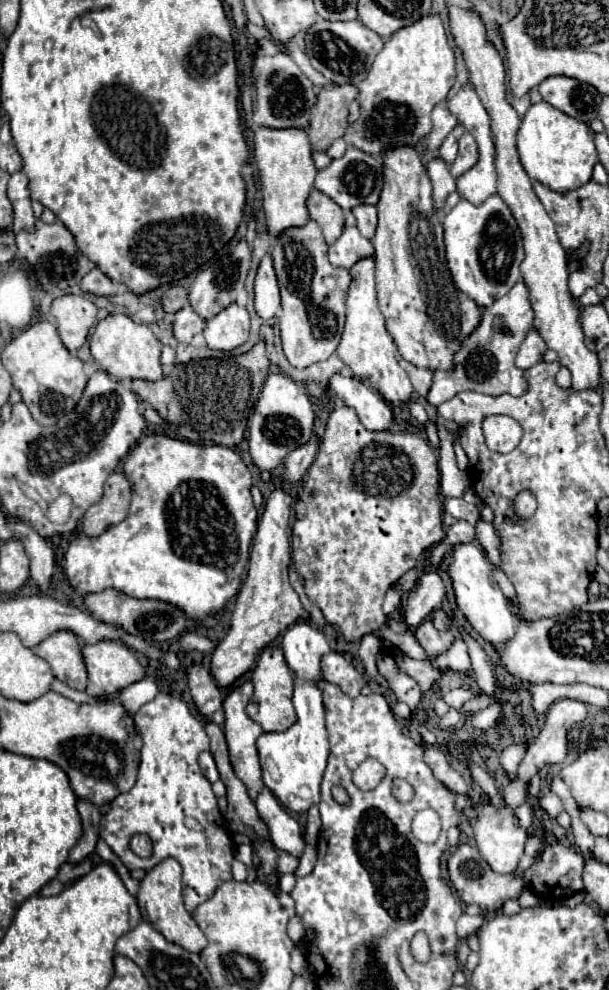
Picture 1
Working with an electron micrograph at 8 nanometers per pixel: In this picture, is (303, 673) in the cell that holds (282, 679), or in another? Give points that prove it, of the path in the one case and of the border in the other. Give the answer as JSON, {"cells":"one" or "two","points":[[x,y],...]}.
{"cells":"two","points":[[263,732],[287,730],[297,720],[292,702],[294,689],[293,674],[288,664],[286,664],[283,650],[279,645]]}

